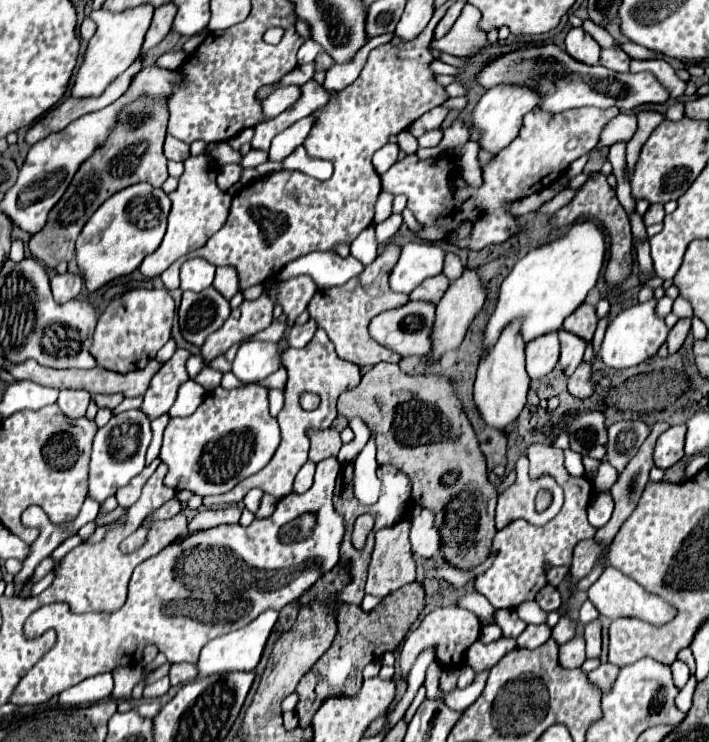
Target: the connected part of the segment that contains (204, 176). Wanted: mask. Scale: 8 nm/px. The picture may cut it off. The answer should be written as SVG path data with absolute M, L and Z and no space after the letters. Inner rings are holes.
M192 155L184 161L186 169L180 177L178 189L172 191L168 197L172 199L172 211L168 215L168 231L164 235L162 245L150 255L146 257L146 261L142 261L140 271L144 277L158 277L162 275L178 257L202 247L210 235L214 235L226 221L228 217L228 207L230 207L230 193L222 191L216 185L216 173L218 173L218 165L214 163L214 159L206 157L206 155Z

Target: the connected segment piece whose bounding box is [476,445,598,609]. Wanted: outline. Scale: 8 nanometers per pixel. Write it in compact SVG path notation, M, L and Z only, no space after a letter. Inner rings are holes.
M532 445L526 451L526 455L530 459L530 477L542 477L542 475L554 477L556 483L560 483L560 487L564 489L566 501L564 501L560 513L546 525L538 527L538 525L528 523L526 519L518 519L496 533L492 551L498 551L498 557L486 573L476 577L476 591L490 597L490 601L496 609L502 609L502 607L514 609L516 605L520 605L524 601L532 601L536 597L536 593L540 591L540 587L546 583L544 563L570 567L574 545L582 539L594 537L598 531L596 527L592 527L588 523L588 513L586 513L588 503L594 493L594 485L588 477L584 477L584 475L572 477L564 469L564 451L558 447L550 447L550 445Z

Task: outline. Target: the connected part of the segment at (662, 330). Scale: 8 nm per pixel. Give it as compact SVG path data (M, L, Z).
M648 301L648 303L636 303L628 309L622 309L608 325L604 341L598 349L596 359L600 359L606 367L612 369L624 369L624 367L632 367L638 365L646 359L650 359L652 355L656 355L658 347L666 341L668 337L668 327L664 325L664 319L656 317L654 313L654 305L656 301Z

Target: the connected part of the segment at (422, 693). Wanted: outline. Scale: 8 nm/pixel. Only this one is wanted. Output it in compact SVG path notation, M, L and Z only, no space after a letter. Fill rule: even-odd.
M422 685L419 688L413 702L411 703L411 706L408 708L408 710L404 715L404 719L406 719L406 723L409 724L414 713L416 712L416 710L418 709L418 707L421 705L422 701L424 701L425 698L426 698L426 688L424 685Z

